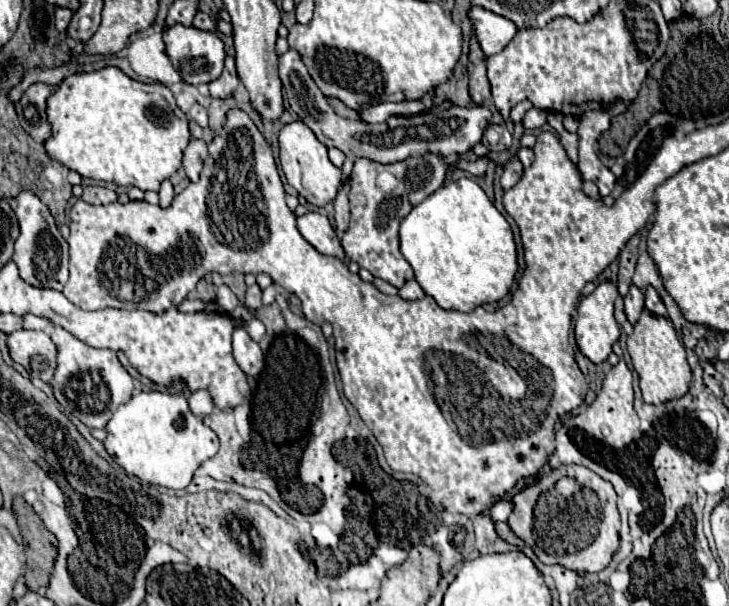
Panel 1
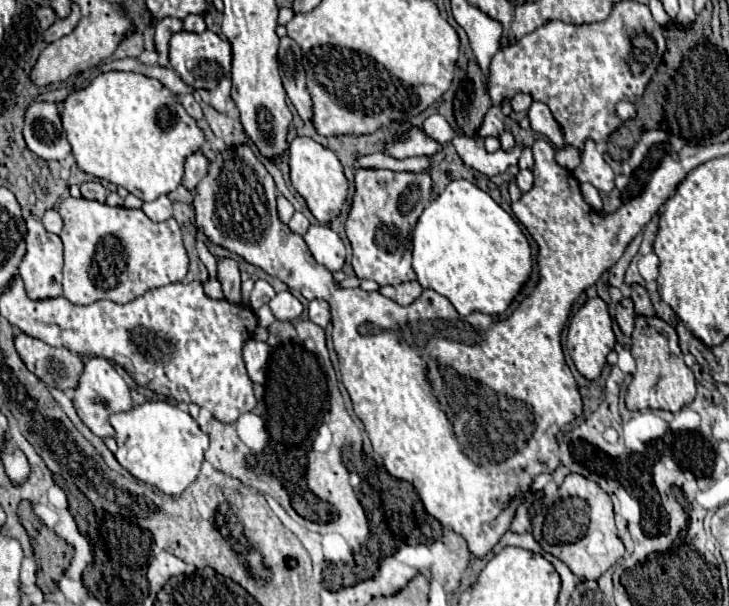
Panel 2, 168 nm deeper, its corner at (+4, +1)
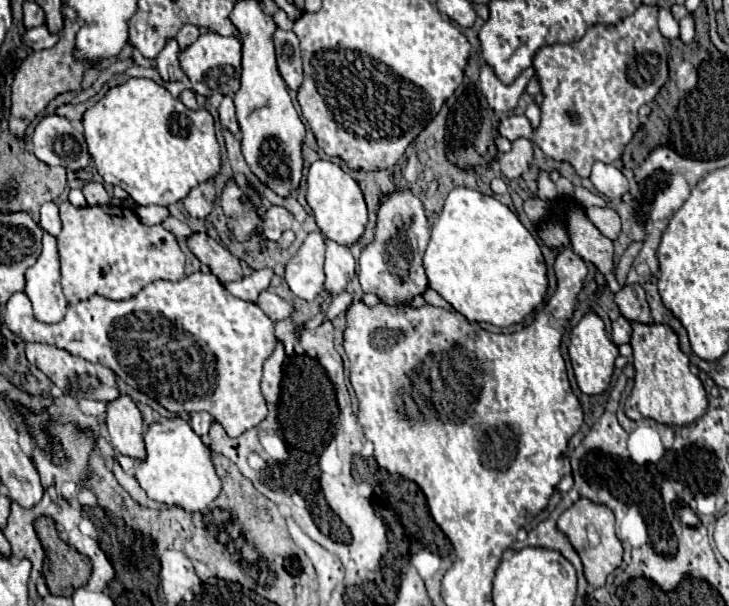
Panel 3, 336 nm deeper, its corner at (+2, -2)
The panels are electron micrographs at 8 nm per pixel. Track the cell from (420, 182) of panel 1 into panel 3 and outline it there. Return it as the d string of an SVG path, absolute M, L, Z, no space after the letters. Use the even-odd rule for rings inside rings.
M397 188L391 194L383 194L377 208L377 222L375 222L375 238L371 244L367 244L359 258L359 282L363 292L373 292L381 298L381 302L389 306L401 306L409 302L413 296L423 294L427 288L427 276L423 272L423 252L427 248L429 240L429 224L425 216L423 202L417 194L413 194L409 188Z

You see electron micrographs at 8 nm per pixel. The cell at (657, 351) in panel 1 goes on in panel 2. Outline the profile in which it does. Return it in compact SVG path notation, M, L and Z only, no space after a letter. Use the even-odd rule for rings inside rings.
M637 317L635 331L631 335L631 355L637 363L631 385L627 387L625 405L629 411L641 409L665 409L677 413L689 405L695 397L693 371L683 363L683 353L677 343L675 329L659 317Z

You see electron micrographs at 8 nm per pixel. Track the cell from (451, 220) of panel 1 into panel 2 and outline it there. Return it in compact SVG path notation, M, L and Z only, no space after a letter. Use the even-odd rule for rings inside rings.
M465 179L451 181L443 193L429 203L413 231L413 269L419 285L447 297L461 315L471 315L473 311L481 311L485 315L505 313L511 301L519 295L521 287L529 281L531 267L531 247L519 223L501 209L489 193Z

